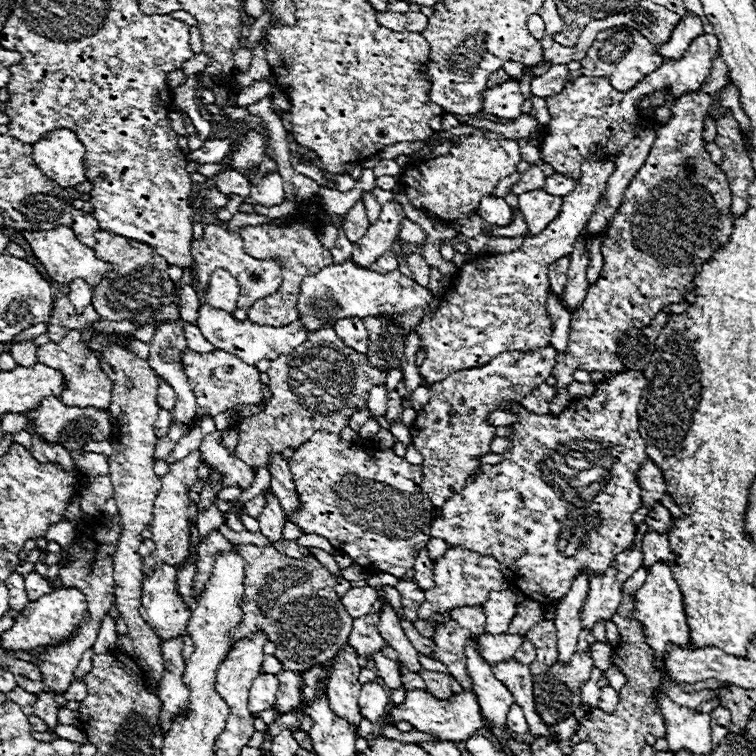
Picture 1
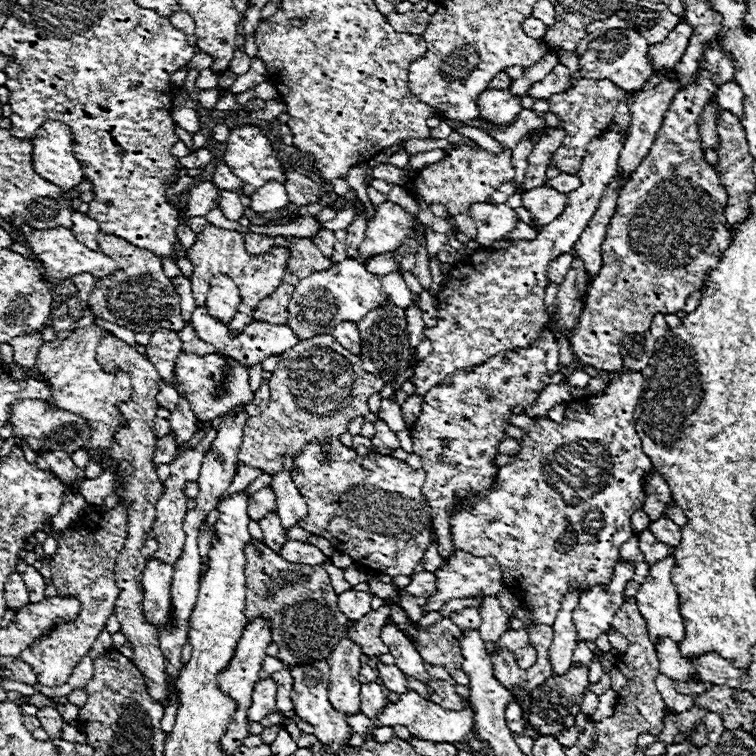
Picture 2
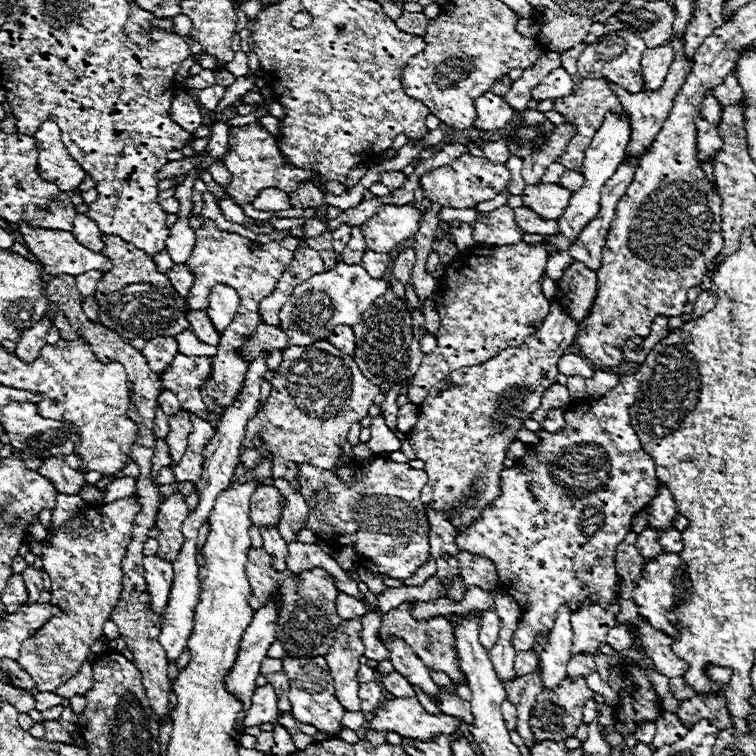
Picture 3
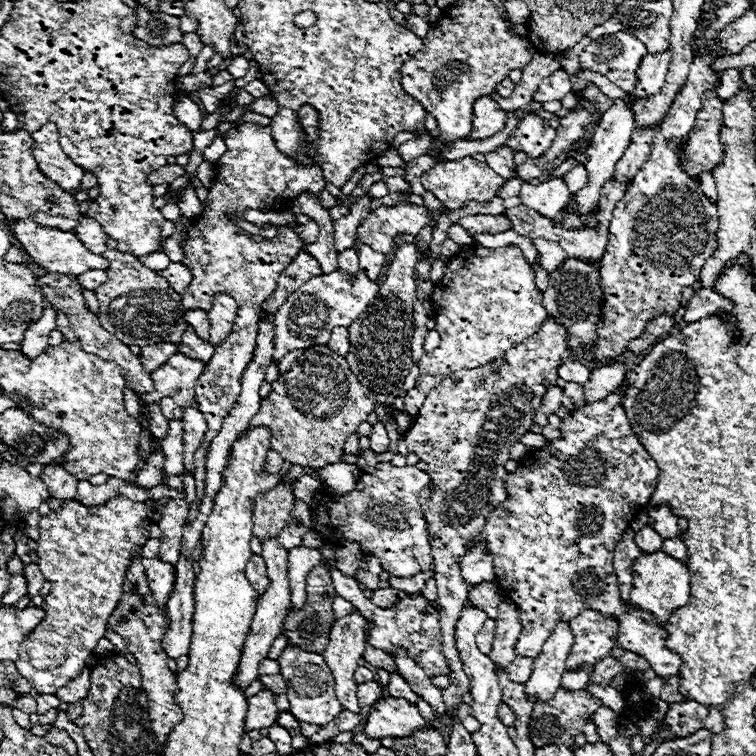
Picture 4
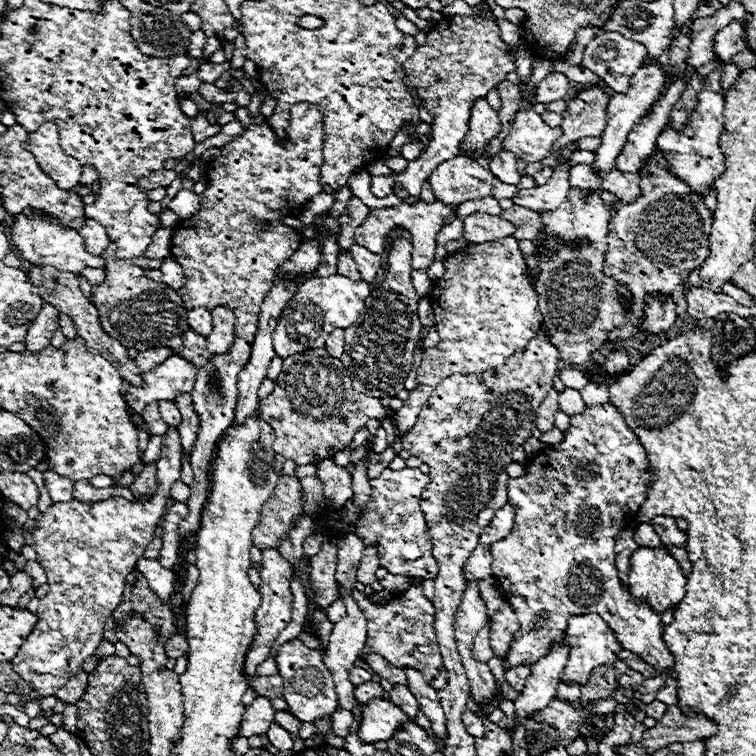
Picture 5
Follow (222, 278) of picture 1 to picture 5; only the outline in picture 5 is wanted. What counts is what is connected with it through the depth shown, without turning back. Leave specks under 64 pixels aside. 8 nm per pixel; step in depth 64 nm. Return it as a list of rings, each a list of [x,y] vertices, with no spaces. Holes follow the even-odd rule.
[[[220,306],[216,310],[212,310],[212,322],[214,322],[214,328],[212,328],[212,334],[206,338],[206,348],[208,352],[214,356],[214,354],[228,354],[230,346],[234,344],[234,316],[228,308]]]

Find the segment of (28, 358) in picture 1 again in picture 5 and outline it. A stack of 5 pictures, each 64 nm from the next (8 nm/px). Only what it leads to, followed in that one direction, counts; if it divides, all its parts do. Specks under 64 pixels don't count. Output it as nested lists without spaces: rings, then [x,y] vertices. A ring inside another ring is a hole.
[[[44,304],[44,308],[40,310],[40,316],[36,316],[36,320],[30,326],[28,340],[24,342],[28,352],[30,350],[38,352],[50,344],[52,334],[58,330],[58,316],[60,316],[60,312],[54,306]]]

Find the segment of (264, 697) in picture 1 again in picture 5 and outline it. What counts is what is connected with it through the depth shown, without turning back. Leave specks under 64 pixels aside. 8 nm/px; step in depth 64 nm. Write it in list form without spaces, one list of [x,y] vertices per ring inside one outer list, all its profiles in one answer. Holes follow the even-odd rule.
[[[254,698],[252,706],[248,706],[244,716],[242,716],[240,734],[238,736],[250,738],[250,736],[262,736],[262,734],[266,734],[268,728],[272,726],[272,722],[274,722],[274,714],[276,714],[276,710],[272,708],[270,700]]]

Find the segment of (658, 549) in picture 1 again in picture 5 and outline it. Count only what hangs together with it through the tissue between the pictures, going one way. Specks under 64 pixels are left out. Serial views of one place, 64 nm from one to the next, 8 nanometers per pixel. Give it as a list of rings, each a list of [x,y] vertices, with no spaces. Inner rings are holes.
[[[638,524],[634,530],[634,542],[638,546],[656,546],[656,544],[660,544],[660,538],[654,532],[652,524]]]

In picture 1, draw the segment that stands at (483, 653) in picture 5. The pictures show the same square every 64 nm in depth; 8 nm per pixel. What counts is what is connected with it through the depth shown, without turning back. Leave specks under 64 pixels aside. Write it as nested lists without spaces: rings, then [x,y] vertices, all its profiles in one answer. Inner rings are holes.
[[[508,588],[504,592],[492,592],[492,596],[488,596],[488,600],[482,604],[482,610],[486,614],[484,632],[504,634],[508,630],[512,616],[516,614],[518,604],[524,600],[526,600],[524,594],[516,592],[516,588]]]

